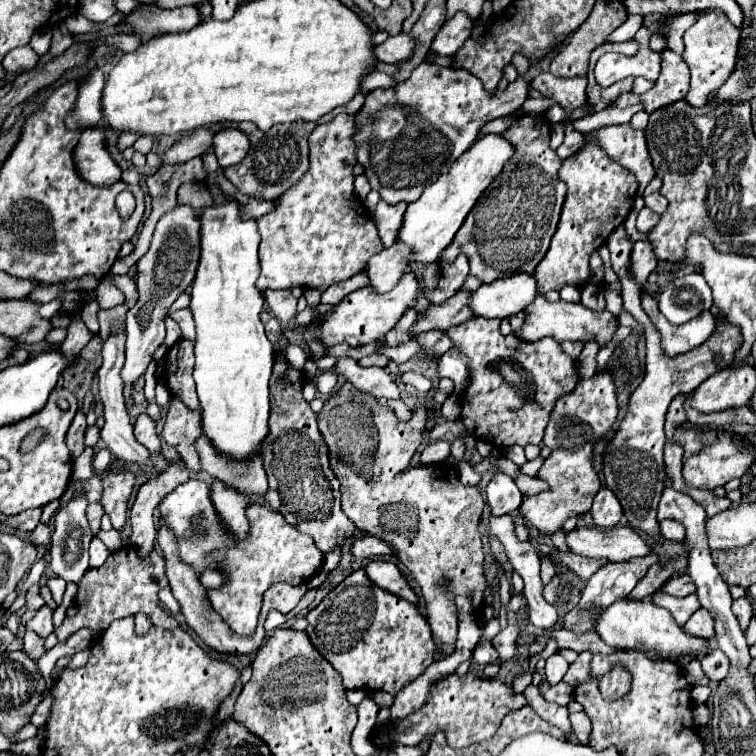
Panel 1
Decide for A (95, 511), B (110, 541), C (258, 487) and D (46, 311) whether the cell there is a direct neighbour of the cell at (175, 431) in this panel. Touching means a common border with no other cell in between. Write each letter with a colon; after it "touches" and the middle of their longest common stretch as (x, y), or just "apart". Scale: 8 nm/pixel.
A: apart
B: apart
C: touches (198, 452)
D: apart

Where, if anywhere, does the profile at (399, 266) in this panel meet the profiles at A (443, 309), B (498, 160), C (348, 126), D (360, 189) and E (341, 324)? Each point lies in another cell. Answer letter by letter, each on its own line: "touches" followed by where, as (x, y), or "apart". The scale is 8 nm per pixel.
A: apart
B: touches (406, 246)
C: touches (372, 256)
D: apart
E: touches (388, 290)

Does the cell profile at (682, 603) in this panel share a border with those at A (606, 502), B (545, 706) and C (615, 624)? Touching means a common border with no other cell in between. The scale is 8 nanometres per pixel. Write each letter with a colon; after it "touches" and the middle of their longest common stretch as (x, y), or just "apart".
A: apart
B: apart
C: touches (667, 610)

